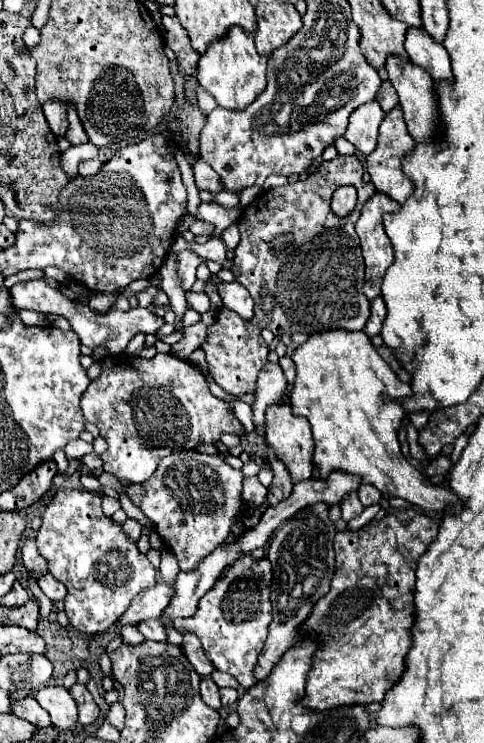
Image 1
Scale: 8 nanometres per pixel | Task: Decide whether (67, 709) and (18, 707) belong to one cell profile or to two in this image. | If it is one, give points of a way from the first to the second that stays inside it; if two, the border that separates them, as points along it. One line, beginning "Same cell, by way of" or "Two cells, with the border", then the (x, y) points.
Two cells, with the border (34, 697), (39, 706), (48, 713), (52, 727)

